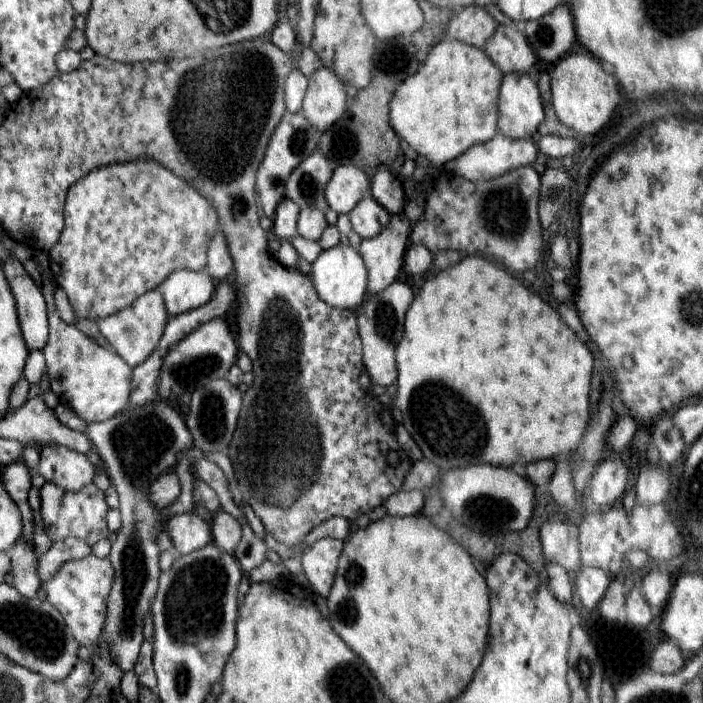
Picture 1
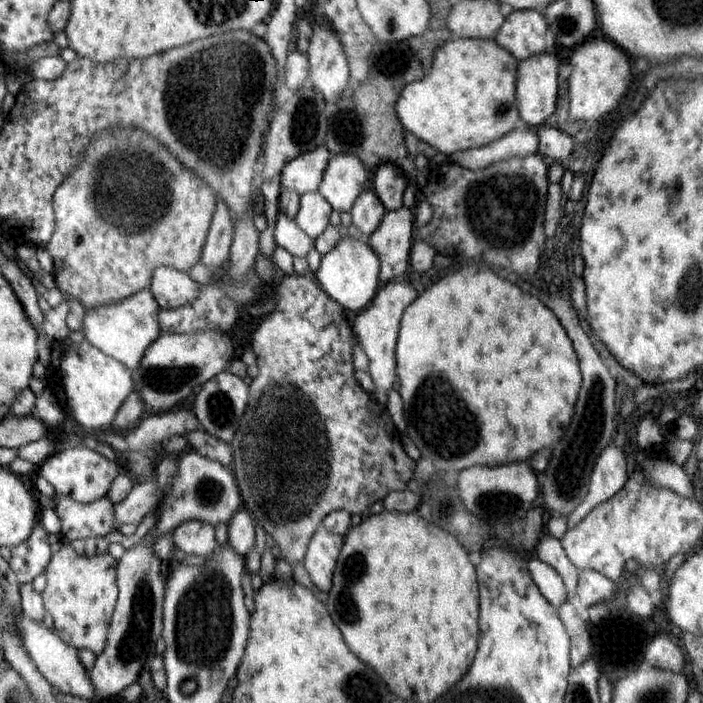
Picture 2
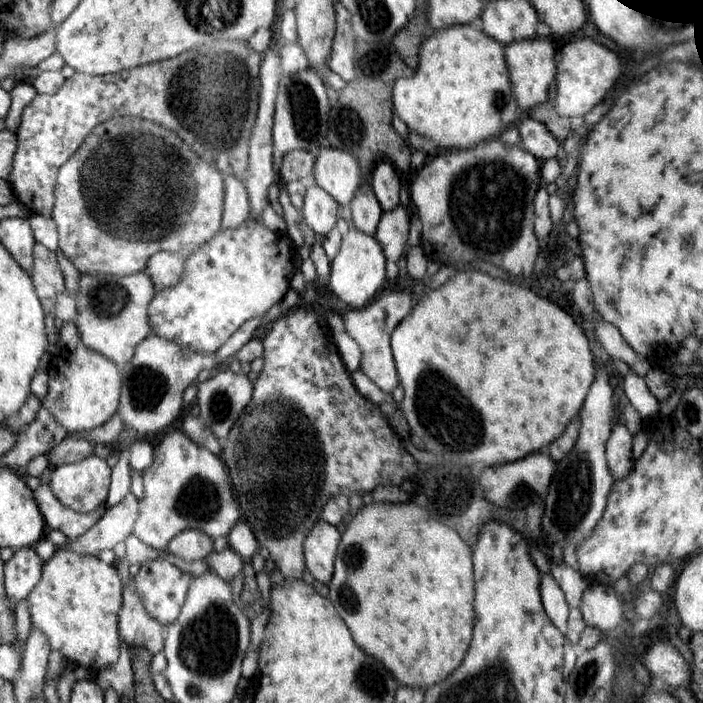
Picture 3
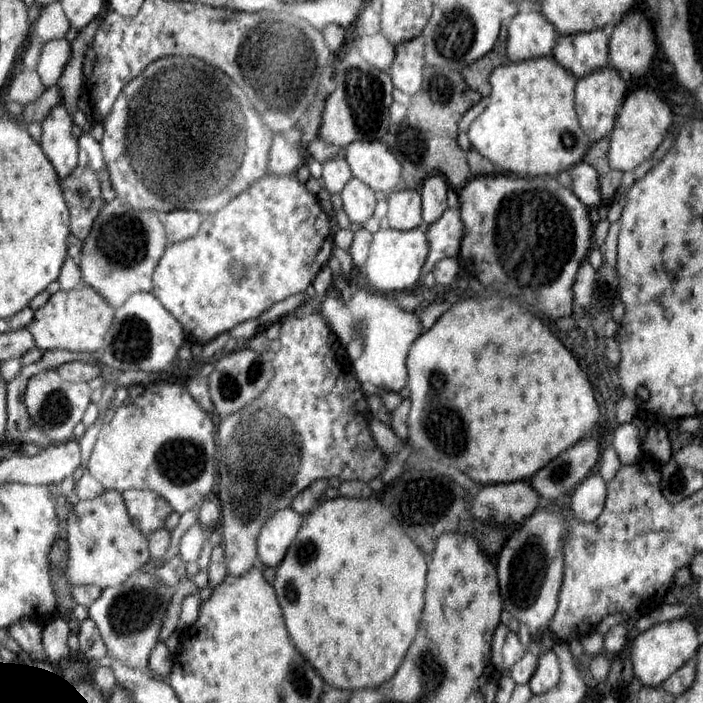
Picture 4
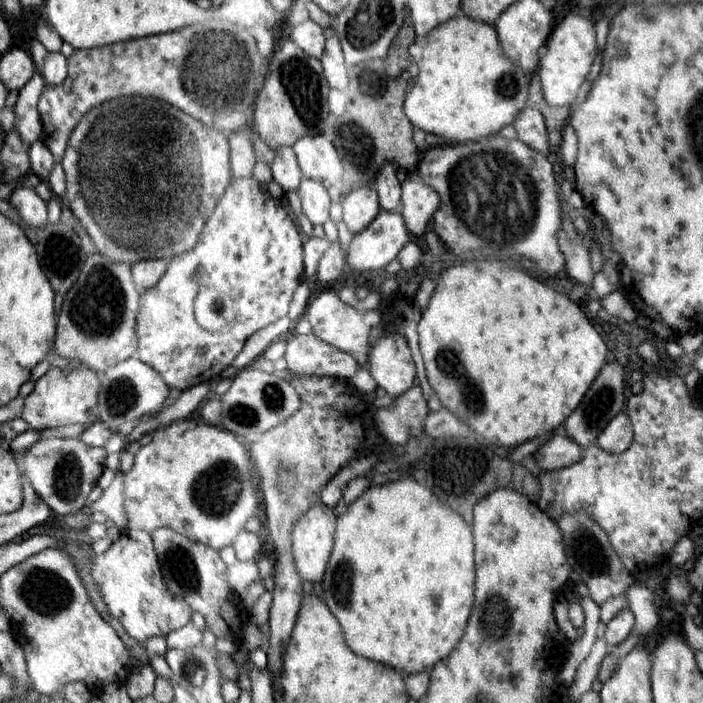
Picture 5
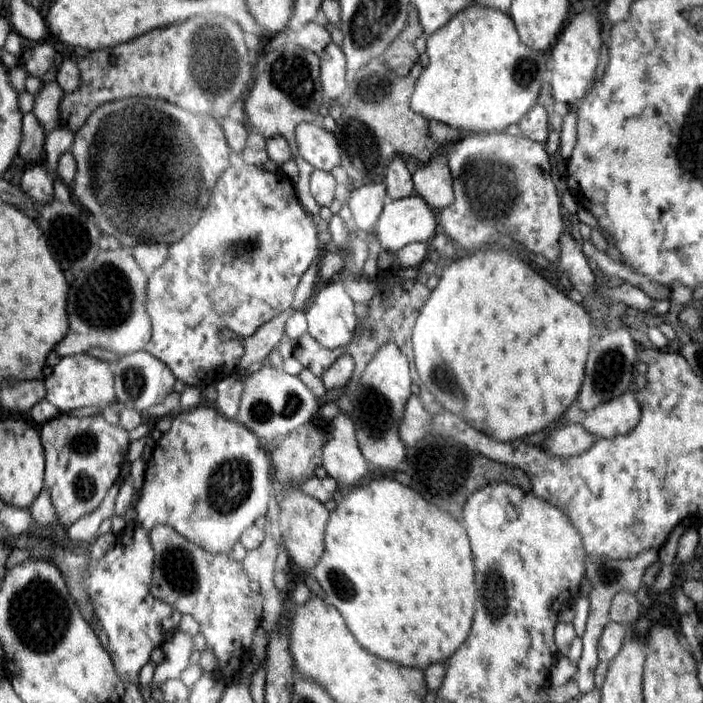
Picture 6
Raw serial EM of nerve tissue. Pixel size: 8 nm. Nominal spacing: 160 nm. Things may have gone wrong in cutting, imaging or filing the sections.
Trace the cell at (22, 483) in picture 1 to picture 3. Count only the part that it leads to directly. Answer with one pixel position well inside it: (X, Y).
(22, 574)

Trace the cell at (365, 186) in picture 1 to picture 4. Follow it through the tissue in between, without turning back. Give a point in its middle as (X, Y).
(372, 163)

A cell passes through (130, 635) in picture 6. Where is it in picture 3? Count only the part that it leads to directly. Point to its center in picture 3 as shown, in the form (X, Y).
(165, 589)

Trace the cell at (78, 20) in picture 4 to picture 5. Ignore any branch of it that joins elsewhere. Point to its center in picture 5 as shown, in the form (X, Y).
(15, 69)

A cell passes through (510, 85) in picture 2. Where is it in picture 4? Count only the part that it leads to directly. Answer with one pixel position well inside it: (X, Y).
(530, 127)

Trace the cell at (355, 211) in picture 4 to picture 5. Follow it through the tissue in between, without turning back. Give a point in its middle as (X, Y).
(315, 202)

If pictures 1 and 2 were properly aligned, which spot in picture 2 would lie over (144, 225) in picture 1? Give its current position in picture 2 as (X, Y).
(135, 231)

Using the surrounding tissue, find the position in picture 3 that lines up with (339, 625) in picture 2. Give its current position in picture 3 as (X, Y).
(339, 621)

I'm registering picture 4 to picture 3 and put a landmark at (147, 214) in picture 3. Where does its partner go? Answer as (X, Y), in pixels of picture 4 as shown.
(186, 171)

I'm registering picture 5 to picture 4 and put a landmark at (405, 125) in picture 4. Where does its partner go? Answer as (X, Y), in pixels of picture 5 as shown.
(348, 120)

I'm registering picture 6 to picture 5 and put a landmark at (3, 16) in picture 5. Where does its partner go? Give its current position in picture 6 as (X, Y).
(8, 16)

